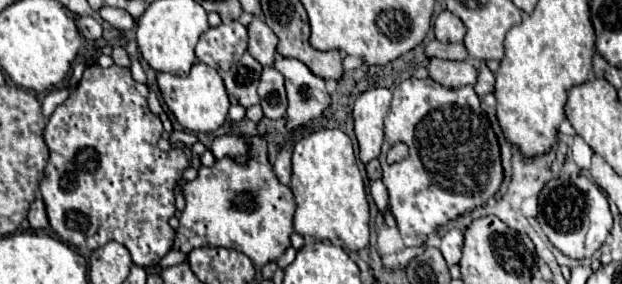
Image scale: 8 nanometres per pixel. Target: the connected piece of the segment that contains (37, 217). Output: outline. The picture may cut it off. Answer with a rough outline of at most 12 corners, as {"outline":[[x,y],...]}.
{"outline":[[38,196],[28,212],[34,230],[48,228],[48,216],[42,198]]}

